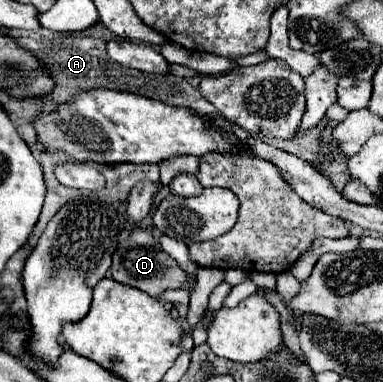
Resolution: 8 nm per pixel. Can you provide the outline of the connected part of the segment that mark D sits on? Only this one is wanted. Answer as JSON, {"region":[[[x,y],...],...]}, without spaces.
{"region":[[[134,227],[132,233],[128,235],[128,239],[120,241],[114,255],[112,255],[112,279],[130,287],[136,287],[152,297],[160,297],[166,289],[186,289],[194,285],[194,275],[186,273],[158,243],[158,239],[154,239],[152,231],[142,229],[142,227]]]}

